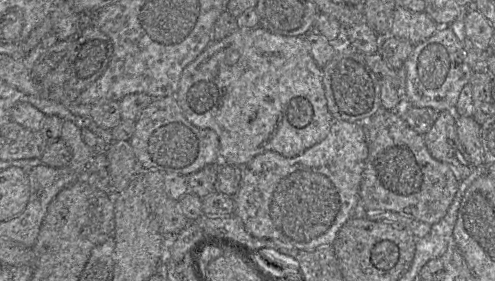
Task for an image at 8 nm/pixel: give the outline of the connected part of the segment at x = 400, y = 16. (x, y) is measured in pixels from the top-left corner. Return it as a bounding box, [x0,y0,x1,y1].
[389,3,439,45]

